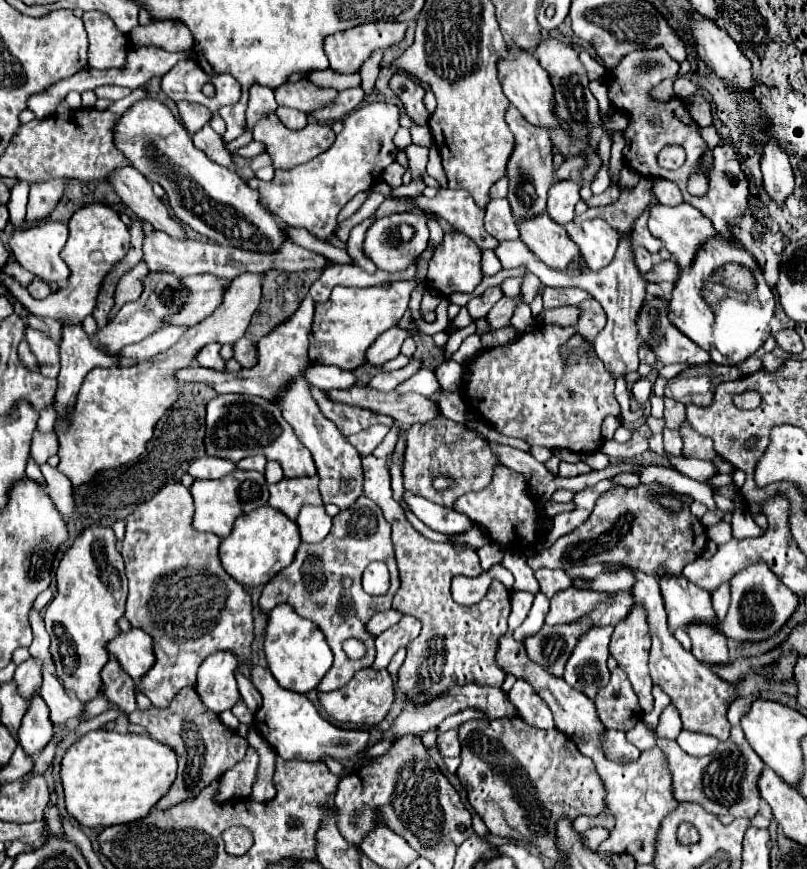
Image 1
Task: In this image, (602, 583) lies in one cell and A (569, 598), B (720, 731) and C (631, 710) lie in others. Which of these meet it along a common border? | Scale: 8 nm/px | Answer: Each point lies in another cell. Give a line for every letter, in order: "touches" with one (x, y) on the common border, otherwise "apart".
A: touches (593, 589)
B: touches (635, 578)
C: apart

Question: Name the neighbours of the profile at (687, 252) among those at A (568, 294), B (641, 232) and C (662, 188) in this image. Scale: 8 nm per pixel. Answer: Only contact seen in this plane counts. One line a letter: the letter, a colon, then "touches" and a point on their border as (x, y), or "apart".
A: apart
B: touches (650, 230)
C: touches (670, 205)

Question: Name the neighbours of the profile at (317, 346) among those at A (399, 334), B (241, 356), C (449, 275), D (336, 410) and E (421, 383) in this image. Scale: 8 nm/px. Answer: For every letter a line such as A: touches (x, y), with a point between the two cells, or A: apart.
A: touches (376, 339)
B: apart
C: touches (428, 264)
D: apart
E: apart

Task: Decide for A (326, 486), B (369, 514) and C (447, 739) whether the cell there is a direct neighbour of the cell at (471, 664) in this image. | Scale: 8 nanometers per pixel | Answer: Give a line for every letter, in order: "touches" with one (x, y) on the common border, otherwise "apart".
A: touches (363, 476)
B: touches (392, 543)
C: apart

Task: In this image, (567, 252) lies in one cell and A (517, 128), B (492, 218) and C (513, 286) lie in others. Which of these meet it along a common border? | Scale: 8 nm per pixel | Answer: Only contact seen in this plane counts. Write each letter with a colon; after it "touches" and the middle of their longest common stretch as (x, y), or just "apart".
A: touches (531, 217)
B: touches (518, 230)
C: apart

